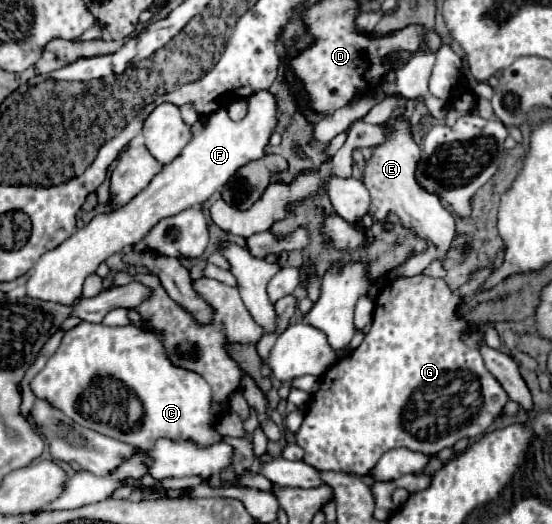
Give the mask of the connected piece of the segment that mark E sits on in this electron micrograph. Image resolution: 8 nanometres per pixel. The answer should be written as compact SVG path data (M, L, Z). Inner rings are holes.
M395 107L393 109L391 117L387 119L387 125L391 127L389 133L385 135L385 139L379 145L375 145L375 149L371 153L371 159L365 161L365 167L363 167L363 185L367 187L367 191L371 195L371 205L369 205L367 215L373 219L373 223L385 221L387 217L391 219L395 215L397 221L403 227L411 229L417 237L423 237L427 241L429 249L425 251L425 255L413 257L405 265L401 265L393 273L389 273L387 283L391 283L397 277L417 275L431 261L445 257L445 253L449 249L449 243L455 237L453 215L443 207L443 203L439 201L437 195L427 193L423 187L417 185L417 181L413 177L417 161L419 161L419 155L421 155L421 149L415 143L415 139L411 135L411 123L409 123L409 119L403 117L403 113L405 113L405 107Z

